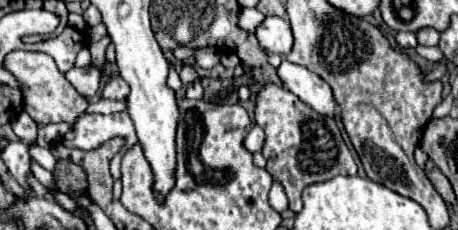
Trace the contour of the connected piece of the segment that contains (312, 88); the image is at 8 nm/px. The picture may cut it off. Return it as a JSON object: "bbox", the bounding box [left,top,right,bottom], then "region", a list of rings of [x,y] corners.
{"bbox":[277,61,337,117],"region":[[[283,61],[277,69],[279,77],[283,81],[283,87],[289,89],[293,95],[297,95],[307,107],[313,111],[335,117],[337,113],[337,101],[333,97],[333,91],[327,81],[323,81],[319,75],[311,73],[307,67],[301,67],[297,63]]]}

